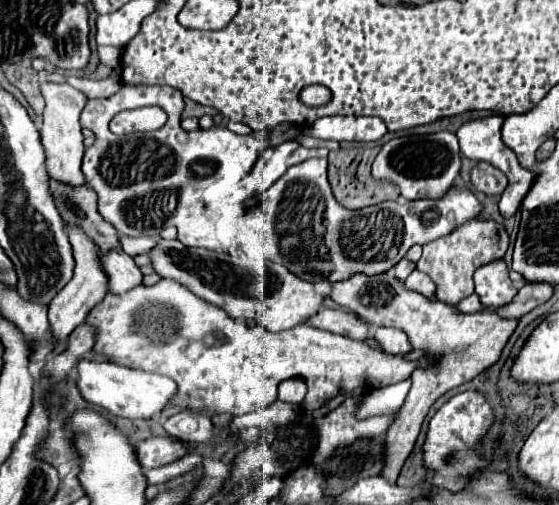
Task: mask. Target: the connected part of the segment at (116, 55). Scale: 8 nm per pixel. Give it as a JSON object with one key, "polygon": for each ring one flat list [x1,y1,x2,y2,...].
{"polygon":[[99,46,97,48,99,52,99,62,109,66,109,68,115,68,121,60,121,48,113,48,113,46]]}

